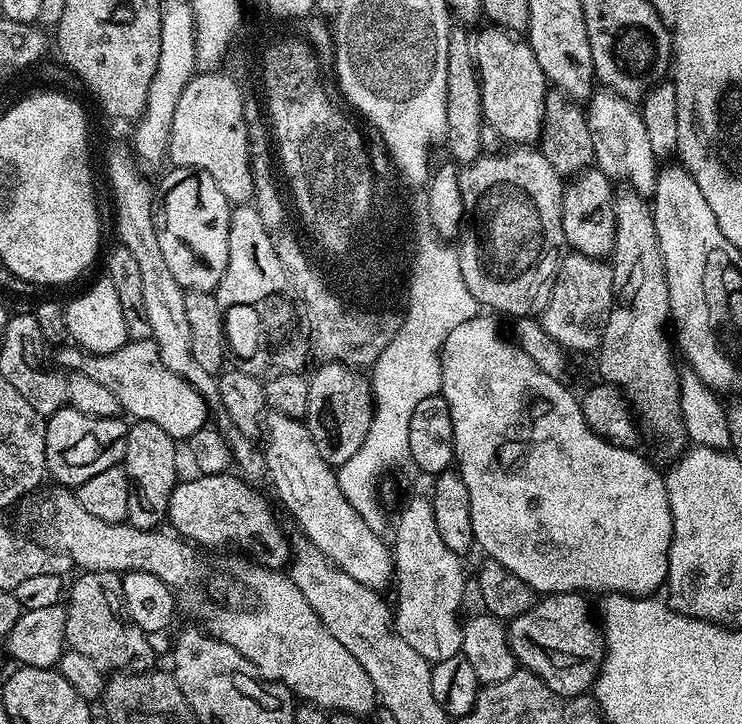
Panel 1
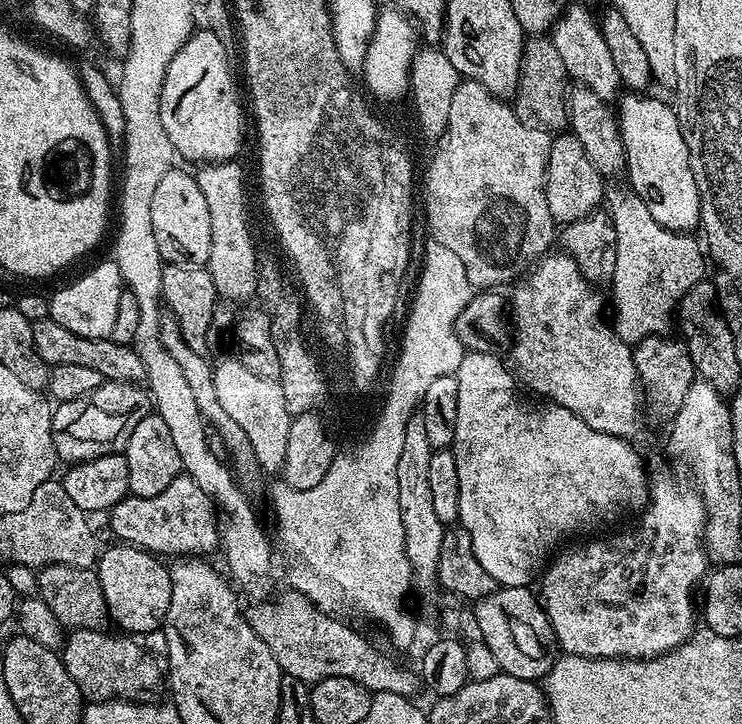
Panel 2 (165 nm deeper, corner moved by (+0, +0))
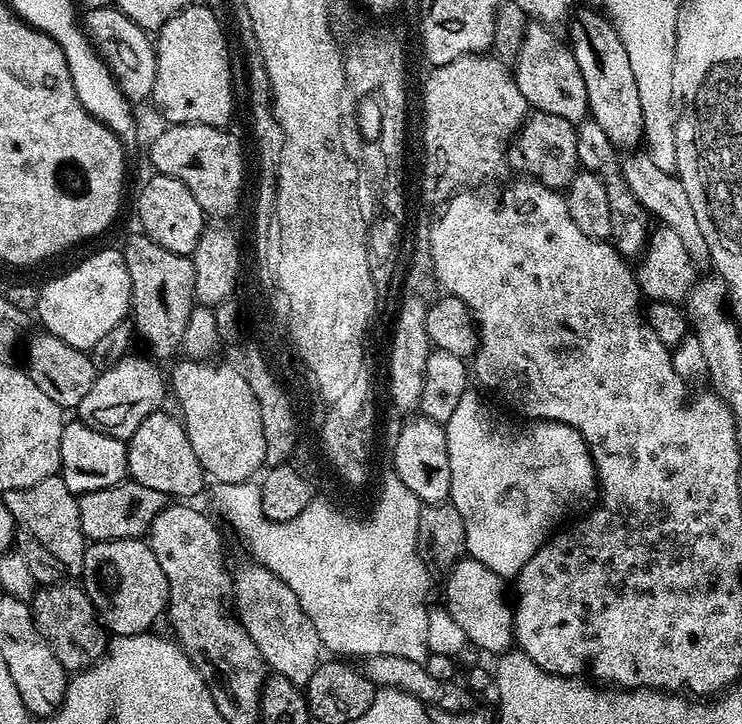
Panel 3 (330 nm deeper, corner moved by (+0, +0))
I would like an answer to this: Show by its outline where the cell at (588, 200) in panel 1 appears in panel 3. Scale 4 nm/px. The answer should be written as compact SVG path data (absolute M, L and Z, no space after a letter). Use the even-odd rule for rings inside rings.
M533 111L528 119L520 126L519 132L512 138L508 149L508 162L513 169L521 168L523 175L535 178L548 188L557 190L567 189L568 183L581 171L580 159L578 158L578 138L576 137L577 125L572 124L566 118L558 118L558 114L546 114L545 112Z

